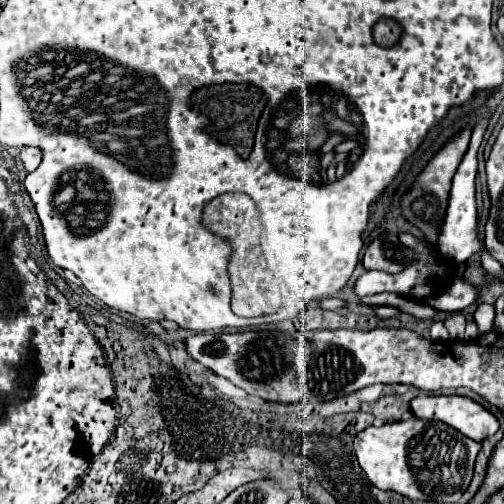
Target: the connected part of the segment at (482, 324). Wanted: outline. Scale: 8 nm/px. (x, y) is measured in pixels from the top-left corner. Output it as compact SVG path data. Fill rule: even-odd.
M481 303L474 313L474 320L478 325L479 335L493 329L495 319L495 308L493 305Z

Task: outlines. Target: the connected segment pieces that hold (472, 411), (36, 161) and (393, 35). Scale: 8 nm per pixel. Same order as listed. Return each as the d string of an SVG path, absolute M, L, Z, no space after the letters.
M422 395L412 399L410 407L418 419L444 421L474 441L484 441L500 427L498 419L470 397Z
M22 147L22 151L20 151L20 159L22 159L26 171L30 173L30 171L34 171L34 169L40 165L42 153L40 153L38 147Z
M382 19L376 27L374 27L374 41L380 47L390 47L398 41L400 37L400 27L398 23L394 23L392 19Z

